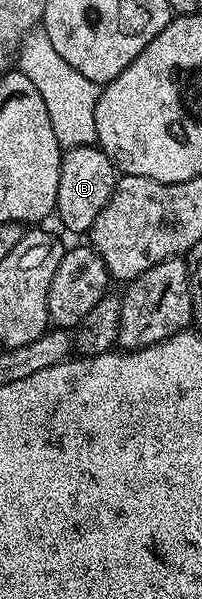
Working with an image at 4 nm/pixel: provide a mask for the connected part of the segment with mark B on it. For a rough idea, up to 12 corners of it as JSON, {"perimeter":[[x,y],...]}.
{"perimeter":[[100,146],[62,154],[55,219],[92,232],[119,172]]}

